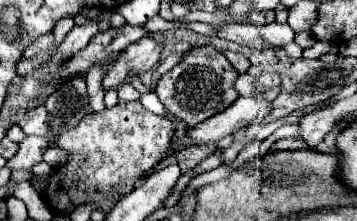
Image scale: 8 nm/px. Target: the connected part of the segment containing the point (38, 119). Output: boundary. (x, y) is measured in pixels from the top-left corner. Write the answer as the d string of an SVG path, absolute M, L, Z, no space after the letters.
M41 105L37 109L27 111L21 119L19 119L19 127L23 129L25 135L45 135L47 133L47 109Z

